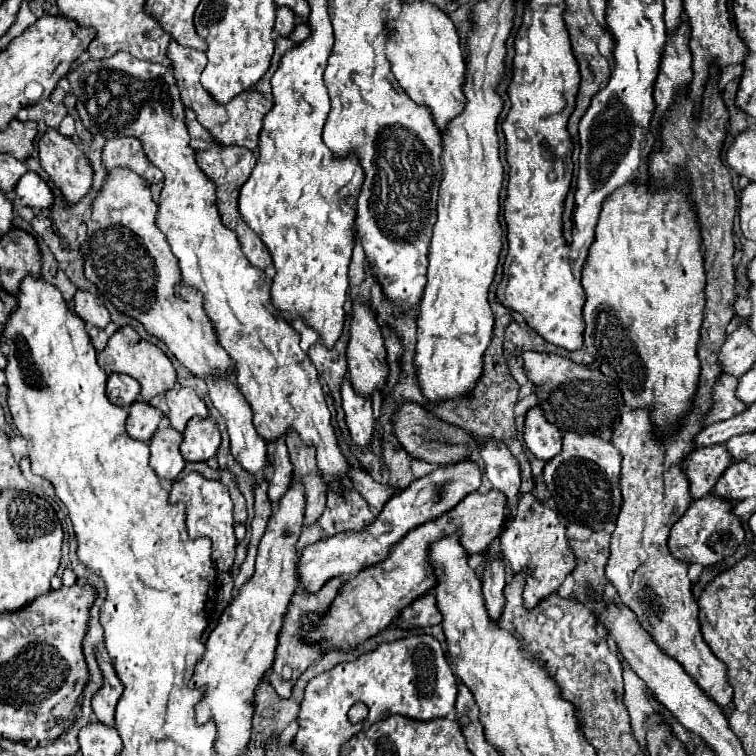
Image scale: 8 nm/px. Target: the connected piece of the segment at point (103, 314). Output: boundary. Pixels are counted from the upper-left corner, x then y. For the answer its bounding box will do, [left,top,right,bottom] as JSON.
[74,291,112,329]

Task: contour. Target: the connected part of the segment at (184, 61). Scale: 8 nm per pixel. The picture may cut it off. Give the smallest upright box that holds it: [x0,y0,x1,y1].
[168,39,272,149]

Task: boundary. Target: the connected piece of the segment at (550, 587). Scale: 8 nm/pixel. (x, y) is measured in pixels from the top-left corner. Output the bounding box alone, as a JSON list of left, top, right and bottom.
[500,493,576,607]

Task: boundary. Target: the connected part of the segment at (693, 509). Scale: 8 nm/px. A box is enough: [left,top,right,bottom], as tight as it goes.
[668,493,744,567]

